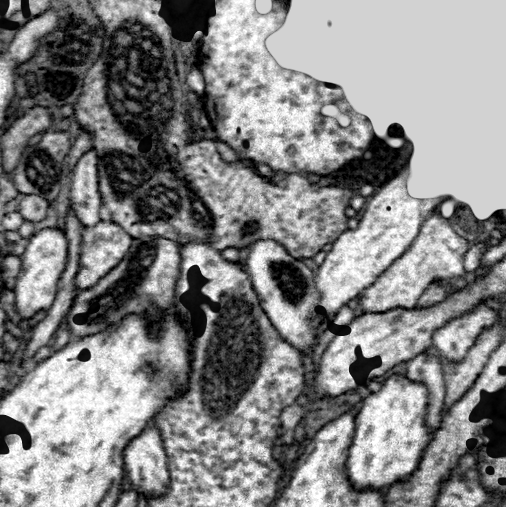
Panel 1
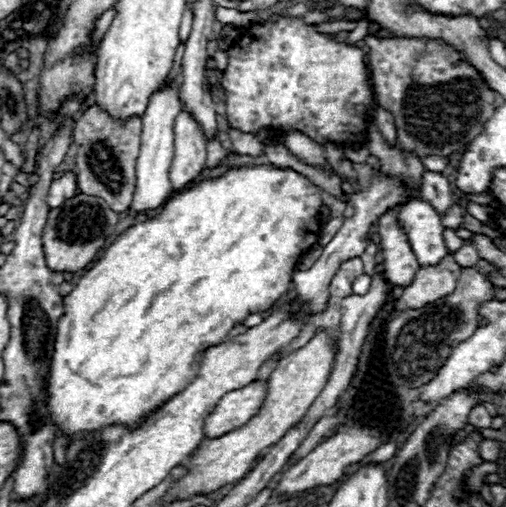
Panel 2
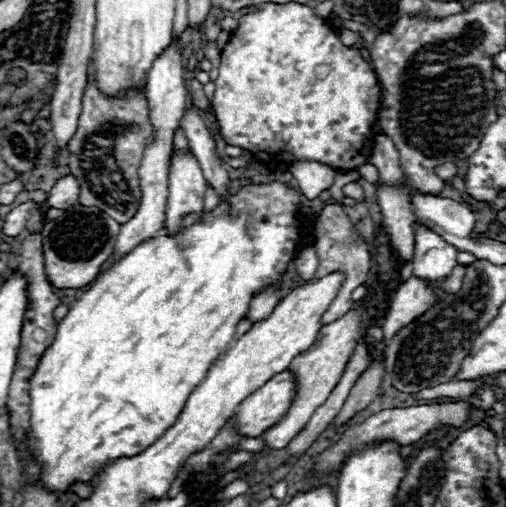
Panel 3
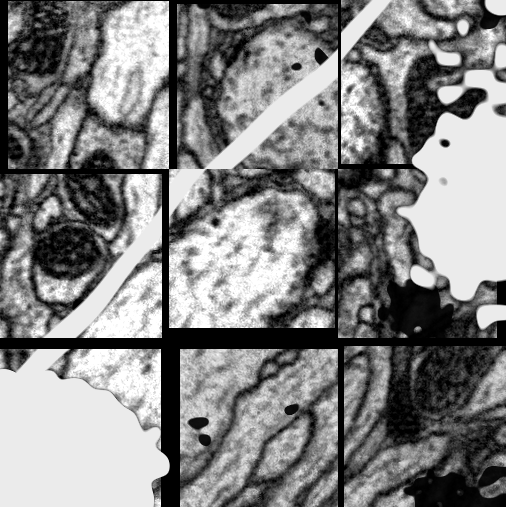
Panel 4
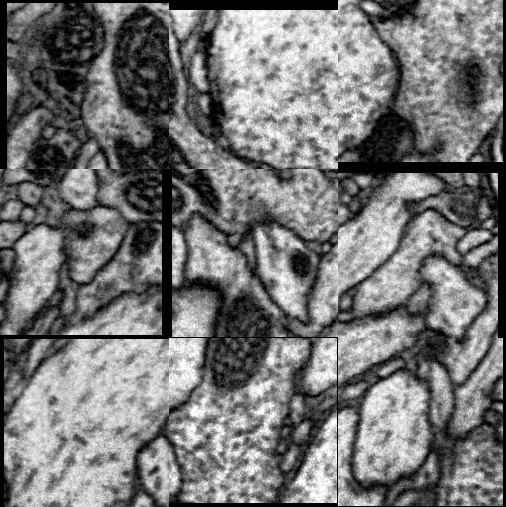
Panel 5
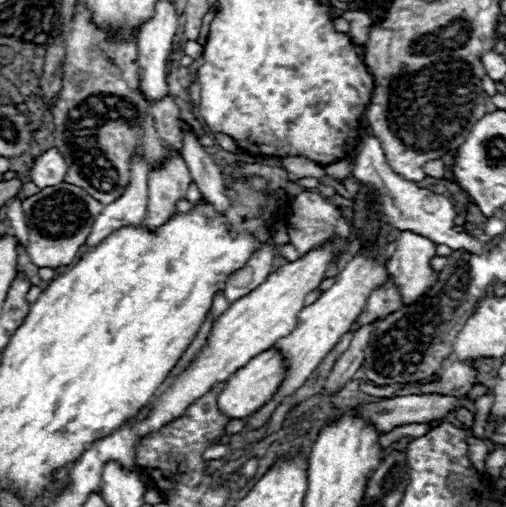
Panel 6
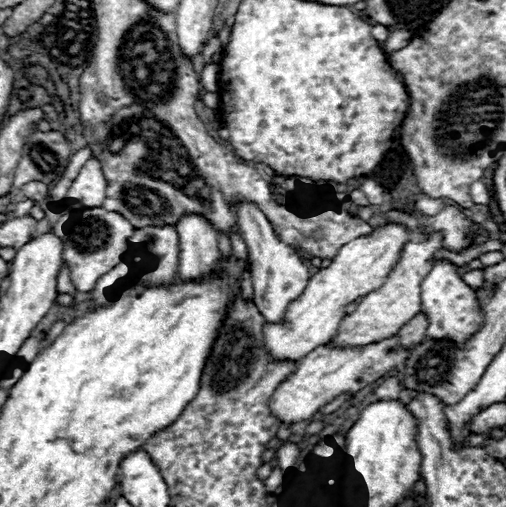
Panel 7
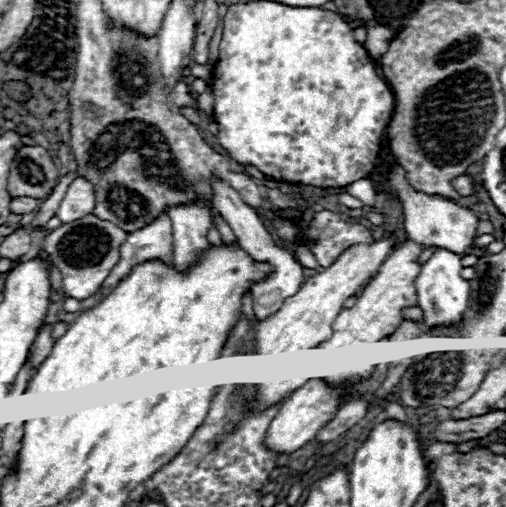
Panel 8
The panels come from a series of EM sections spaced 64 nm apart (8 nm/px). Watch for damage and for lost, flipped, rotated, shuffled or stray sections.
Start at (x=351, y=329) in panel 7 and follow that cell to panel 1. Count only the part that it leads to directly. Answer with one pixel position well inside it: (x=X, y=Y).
(x=437, y=251)

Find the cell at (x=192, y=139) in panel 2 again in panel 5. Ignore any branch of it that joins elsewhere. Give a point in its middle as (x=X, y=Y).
(x=225, y=436)

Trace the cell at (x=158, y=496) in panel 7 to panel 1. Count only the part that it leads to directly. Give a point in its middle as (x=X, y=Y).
(x=146, y=462)

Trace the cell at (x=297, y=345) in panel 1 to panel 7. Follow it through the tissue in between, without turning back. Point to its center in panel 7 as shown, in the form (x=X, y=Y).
(x=278, y=276)

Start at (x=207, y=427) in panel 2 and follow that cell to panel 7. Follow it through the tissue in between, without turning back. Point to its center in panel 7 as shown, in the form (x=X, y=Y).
(x=328, y=372)

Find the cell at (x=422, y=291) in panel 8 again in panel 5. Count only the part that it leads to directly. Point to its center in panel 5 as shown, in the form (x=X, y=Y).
(x=455, y=303)

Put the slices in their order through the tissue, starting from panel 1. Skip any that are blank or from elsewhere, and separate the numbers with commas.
1, 5, 7, 8, 6, 3, 4, 2

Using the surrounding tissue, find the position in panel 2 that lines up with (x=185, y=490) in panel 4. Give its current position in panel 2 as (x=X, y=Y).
(x=145, y=437)

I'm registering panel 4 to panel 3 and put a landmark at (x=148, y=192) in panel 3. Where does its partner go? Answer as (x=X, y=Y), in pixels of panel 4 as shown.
(x=137, y=208)

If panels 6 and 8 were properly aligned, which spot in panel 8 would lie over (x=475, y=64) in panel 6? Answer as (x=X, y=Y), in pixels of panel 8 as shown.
(x=491, y=75)

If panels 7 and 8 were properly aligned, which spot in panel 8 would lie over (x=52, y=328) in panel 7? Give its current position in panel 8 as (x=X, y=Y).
(x=51, y=337)

